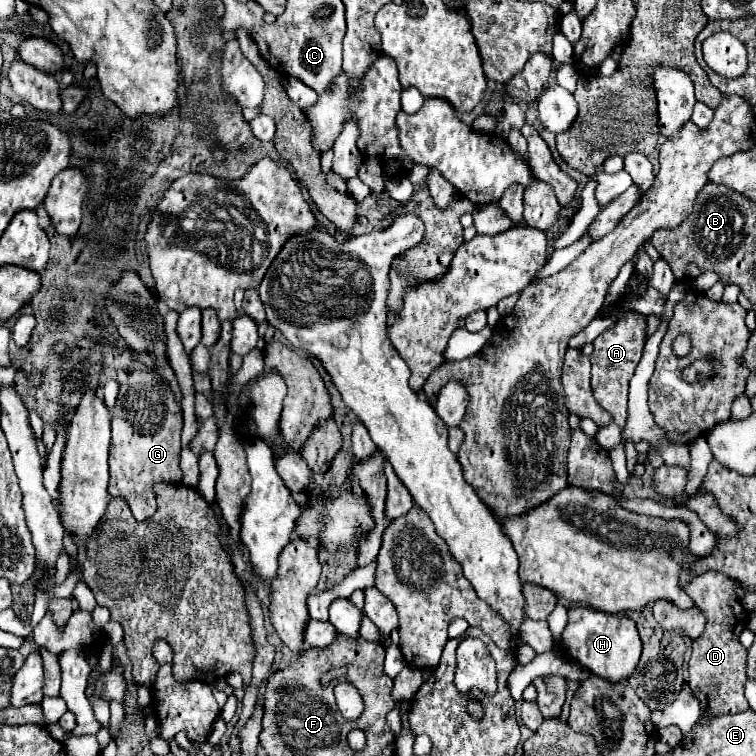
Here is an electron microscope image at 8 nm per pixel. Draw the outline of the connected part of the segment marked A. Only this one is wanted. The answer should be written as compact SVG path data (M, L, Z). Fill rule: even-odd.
M623 312L621 320L613 328L609 328L601 336L597 336L593 342L593 354L591 354L593 396L595 396L597 404L613 416L613 422L619 424L619 428L623 428L623 422L627 416L629 378L633 376L633 372L639 364L639 358L643 354L643 346L645 346L645 338L647 338L645 324L647 324L645 316L635 314L635 312Z

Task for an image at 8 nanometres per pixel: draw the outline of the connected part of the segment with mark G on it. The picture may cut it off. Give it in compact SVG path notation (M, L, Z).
M133 370L127 376L127 382L119 388L119 398L113 408L113 442L109 450L109 494L121 496L133 512L137 522L147 520L155 512L155 496L151 492L155 482L179 484L183 480L183 472L179 468L179 452L181 452L181 428L183 428L183 410L179 400L175 398L169 382L157 370Z

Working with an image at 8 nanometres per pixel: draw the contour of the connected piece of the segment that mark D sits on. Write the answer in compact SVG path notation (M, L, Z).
M711 570L693 578L689 584L681 584L683 592L687 592L695 606L707 616L705 632L693 642L689 660L689 686L701 702L701 720L717 714L737 714L747 710L747 700L743 696L743 686L747 680L747 650L741 646L739 634L747 626L749 618L735 594L733 582L733 578L729 580L725 574Z

